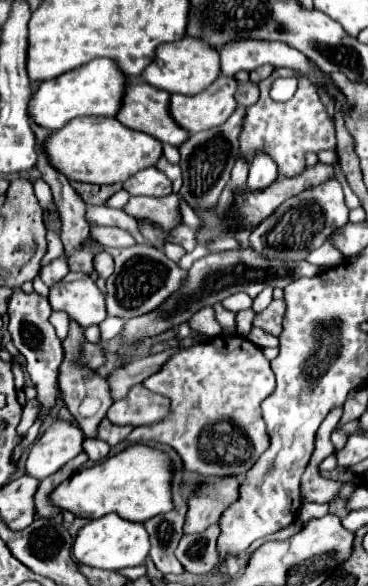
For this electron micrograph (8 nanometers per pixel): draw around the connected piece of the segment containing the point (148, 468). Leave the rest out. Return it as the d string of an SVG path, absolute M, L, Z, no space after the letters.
M133 444L93 468L73 474L51 494L51 500L61 510L71 510L79 518L99 518L109 512L117 512L125 520L145 522L157 514L173 510L173 470L173 462L163 450Z

